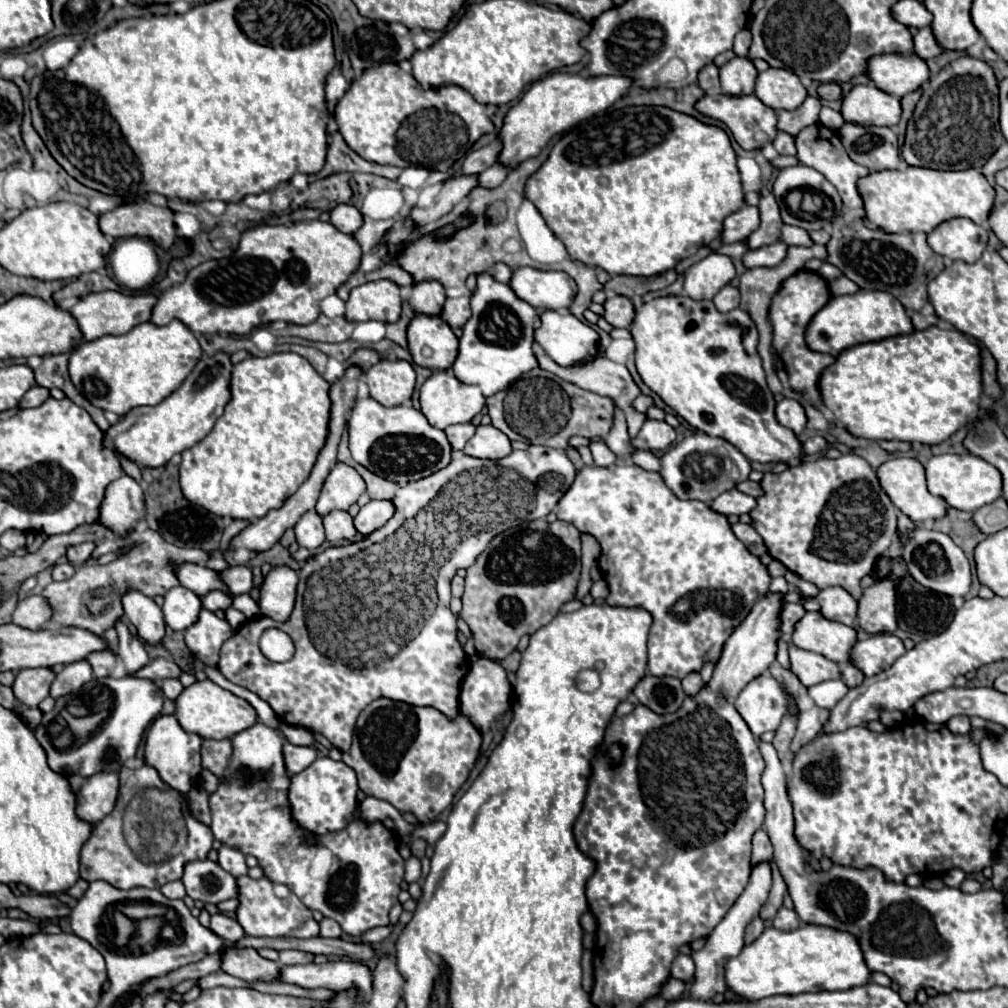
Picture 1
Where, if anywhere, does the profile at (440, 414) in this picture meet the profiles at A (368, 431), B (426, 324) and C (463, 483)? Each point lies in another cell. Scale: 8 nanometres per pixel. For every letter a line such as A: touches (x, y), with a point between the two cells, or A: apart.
A: touches (429, 422)
B: touches (441, 369)
C: apart

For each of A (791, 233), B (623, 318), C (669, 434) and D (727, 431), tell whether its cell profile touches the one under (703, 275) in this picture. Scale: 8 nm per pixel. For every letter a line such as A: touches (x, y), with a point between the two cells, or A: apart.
A: apart
B: apart
C: apart
D: touches (696, 299)

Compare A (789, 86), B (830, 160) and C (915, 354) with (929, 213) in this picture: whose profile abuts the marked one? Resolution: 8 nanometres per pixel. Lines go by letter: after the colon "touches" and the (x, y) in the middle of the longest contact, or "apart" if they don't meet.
A: apart
B: touches (858, 188)
C: apart

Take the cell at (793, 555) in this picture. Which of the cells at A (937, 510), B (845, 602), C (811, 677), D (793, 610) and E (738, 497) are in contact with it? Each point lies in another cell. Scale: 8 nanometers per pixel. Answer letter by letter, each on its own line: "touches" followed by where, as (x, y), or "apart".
A: touches (885, 491)
B: touches (843, 588)
C: apart
D: apart
E: touches (754, 506)

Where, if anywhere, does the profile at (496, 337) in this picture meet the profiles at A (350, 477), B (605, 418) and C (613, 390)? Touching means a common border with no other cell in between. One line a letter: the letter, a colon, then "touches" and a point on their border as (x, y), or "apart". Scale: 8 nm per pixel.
A: apart
B: touches (513, 383)
C: touches (535, 354)

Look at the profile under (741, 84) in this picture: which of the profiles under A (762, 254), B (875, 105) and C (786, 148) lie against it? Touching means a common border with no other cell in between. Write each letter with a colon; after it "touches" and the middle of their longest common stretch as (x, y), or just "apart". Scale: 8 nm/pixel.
A: apart
B: apart
C: apart

